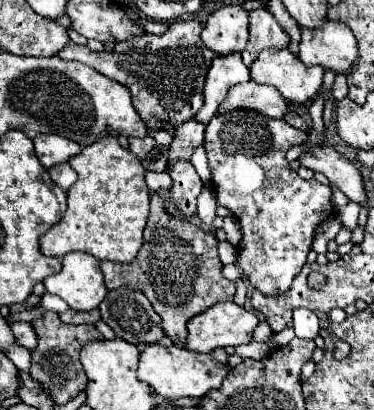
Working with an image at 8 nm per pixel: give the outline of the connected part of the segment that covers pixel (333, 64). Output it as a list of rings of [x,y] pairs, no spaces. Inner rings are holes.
[[[324,21],[318,29],[302,29],[300,61],[304,65],[320,65],[336,75],[348,75],[356,57],[356,37],[346,25]]]

